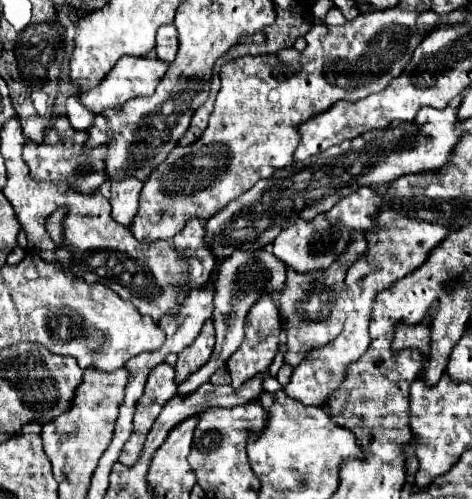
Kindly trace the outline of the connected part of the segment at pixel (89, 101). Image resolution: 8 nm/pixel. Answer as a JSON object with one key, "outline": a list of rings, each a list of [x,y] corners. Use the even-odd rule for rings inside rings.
{"outline":[[[125,56],[121,58],[121,62],[117,62],[117,66],[113,66],[113,70],[99,82],[99,86],[95,86],[93,90],[89,90],[89,94],[79,94],[79,100],[93,112],[101,114],[101,110],[107,108],[121,108],[127,100],[137,98],[137,96],[151,96],[155,92],[155,84],[159,82],[159,78],[165,74],[165,70],[169,68],[167,62],[159,60],[159,58],[133,58],[133,56]]]}

